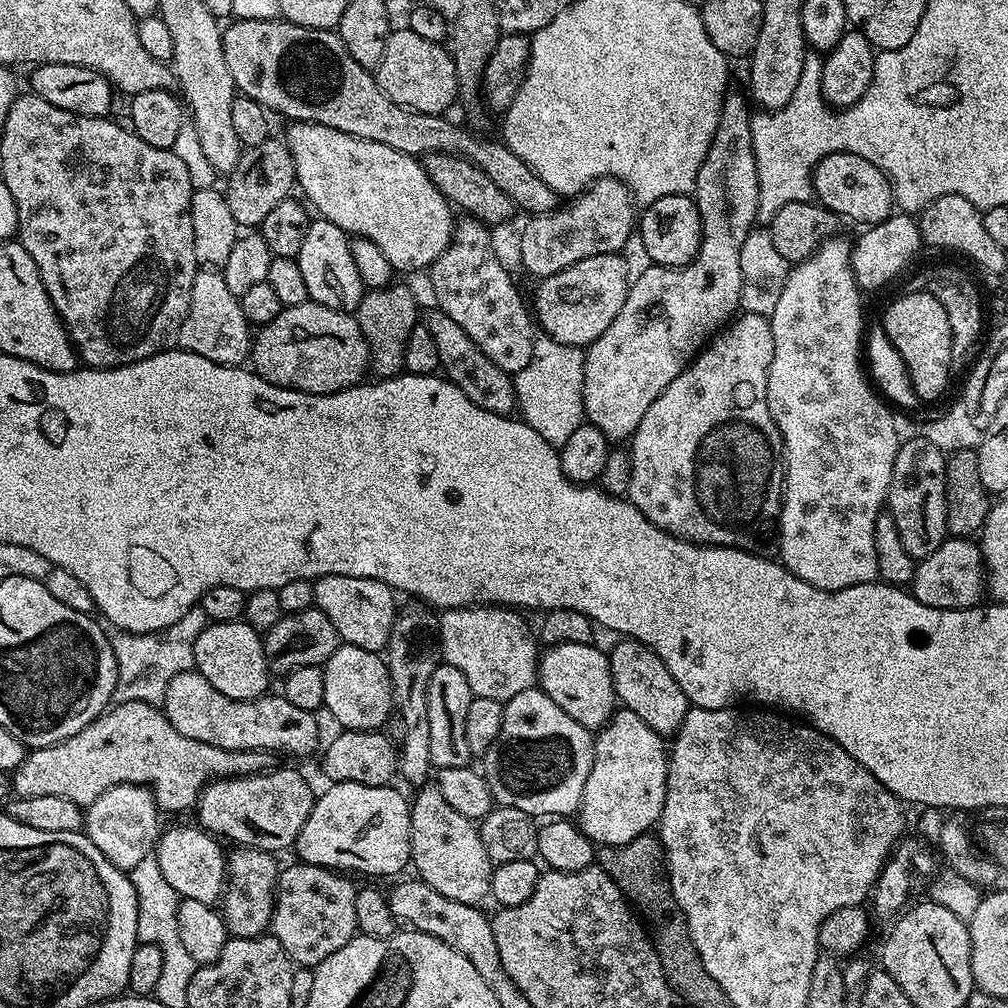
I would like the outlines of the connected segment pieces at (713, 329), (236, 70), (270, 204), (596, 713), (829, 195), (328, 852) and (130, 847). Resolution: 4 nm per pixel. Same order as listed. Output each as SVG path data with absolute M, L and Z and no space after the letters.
M725 91L724 99L719 101L720 117L716 120L716 129L713 132L711 129L706 158L702 158L702 166L698 166L694 189L694 199L698 206L698 214L700 215L700 249L698 254L689 264L681 268L648 266L648 269L637 280L635 277L631 281L628 293L626 294L626 302L622 302L622 310L618 310L618 318L614 318L614 322L610 322L610 326L606 326L606 330L602 330L602 334L598 334L595 342L587 345L586 351L583 353L584 415L587 423L597 428L609 442L616 442L616 440L627 441L635 434L638 430L638 422L642 422L642 417L646 415L646 410L650 410L650 406L656 401L658 394L662 394L662 390L666 390L666 386L670 386L670 382L674 382L674 378L678 378L678 374L682 374L682 370L695 360L696 353L705 347L708 341L737 315L740 308L740 295L742 294L742 242L746 242L746 234L750 234L750 230L757 223L760 215L758 166L754 158L754 138L752 137L752 118L754 112L750 107L749 97L743 91L740 92Z
M283 18L233 19L231 23L229 28L227 25L223 29L226 66L230 66L230 74L237 89L252 100L257 100L269 113L277 112L278 115L285 116L285 121L288 122L321 124L334 130L342 130L342 134L350 134L354 138L382 142L382 146L390 146L407 156L423 158L429 152L439 152L442 156L460 156L478 170L482 170L482 174L486 174L486 178L490 178L490 182L494 182L494 186L498 186L498 190L502 190L502 194L506 194L506 198L510 198L521 213L528 212L529 217L541 216L560 207L562 197L550 190L550 186L546 186L546 182L542 182L542 178L538 178L538 174L530 170L530 166L526 166L526 162L522 162L522 158L518 158L518 154L514 154L514 150L510 150L507 144L499 139L483 140L482 137L467 132L462 125L447 120L449 117L444 114L431 116L425 112L399 108L376 85L375 75L369 69L358 66L358 62L348 56L346 46L335 31L298 26Z
M269 138L258 146L244 148L234 170L227 173L226 180L228 180L226 195L230 214L234 214L237 225L244 227L245 224L245 229L255 229L264 221L266 214L270 214L270 210L278 206L278 202L287 200L293 195L296 171L287 143L283 139Z
M595 643L553 644L543 649L538 660L539 688L554 698L554 702L574 718L574 722L589 730L603 728L618 708L608 652L596 647Z
M835 152L822 157L812 172L812 191L823 207L859 226L877 224L894 212L892 181L874 162L866 162L866 158L858 154Z
M358 782L329 783L324 793L312 801L310 818L298 834L294 845L299 859L305 864L339 870L344 874L361 872L364 876L392 876L396 878L412 859L410 850L410 807L409 797L403 796L396 786L366 786Z
M119 784L87 805L83 827L86 835L114 866L129 870L155 851L159 840L159 809L152 789L143 784Z

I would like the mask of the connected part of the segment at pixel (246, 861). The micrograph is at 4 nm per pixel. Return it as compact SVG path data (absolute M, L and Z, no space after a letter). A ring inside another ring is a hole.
M233 847L227 853L228 879L222 897L224 925L232 936L254 938L265 935L272 923L272 911L276 905L277 857L257 848Z

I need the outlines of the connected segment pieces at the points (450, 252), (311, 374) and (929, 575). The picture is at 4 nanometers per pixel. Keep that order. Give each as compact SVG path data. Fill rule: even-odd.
M460 219L455 221L451 244L430 269L435 307L450 314L450 318L474 338L482 354L486 354L494 366L509 374L518 373L534 354L538 332L534 327L533 313L529 305L528 308L524 305L519 290L512 285L511 274L496 257L492 240L488 237L489 229L479 220Z
M310 299L298 306L283 307L273 321L255 333L250 364L274 386L319 396L354 387L365 379L370 368L368 343L355 315L330 310L330 306L315 304Z
M945 538L934 554L923 557L916 565L916 573L910 585L912 597L926 606L962 610L981 603L980 595L986 592L984 556L980 545L972 538Z

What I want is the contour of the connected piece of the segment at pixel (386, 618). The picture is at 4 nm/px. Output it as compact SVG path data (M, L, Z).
M342 574L321 576L312 585L315 607L330 618L334 630L338 630L341 641L362 650L383 653L388 647L390 630L396 621L397 597L393 589L382 580L374 578L350 578Z

